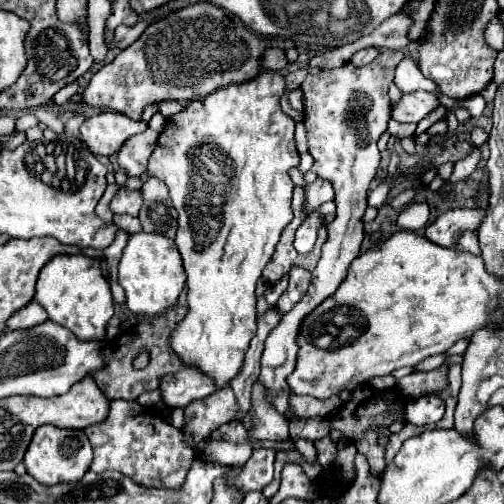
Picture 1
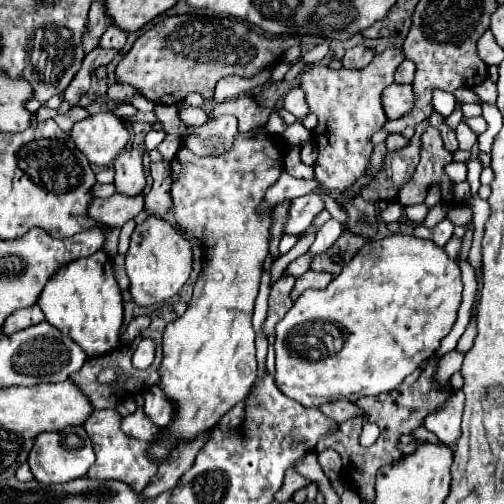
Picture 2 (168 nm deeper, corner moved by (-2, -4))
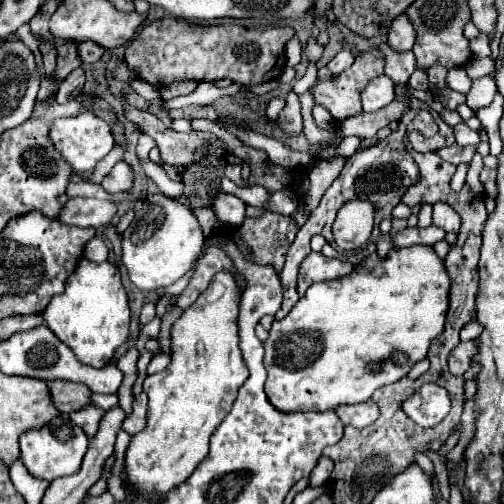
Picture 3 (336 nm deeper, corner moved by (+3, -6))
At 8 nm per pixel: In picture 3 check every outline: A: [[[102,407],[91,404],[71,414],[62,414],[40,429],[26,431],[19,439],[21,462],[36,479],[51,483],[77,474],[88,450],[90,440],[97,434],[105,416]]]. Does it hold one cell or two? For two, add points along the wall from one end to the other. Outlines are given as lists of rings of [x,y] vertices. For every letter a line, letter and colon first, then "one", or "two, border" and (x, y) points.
A: two, border (68, 414), (79, 427), (89, 440)

